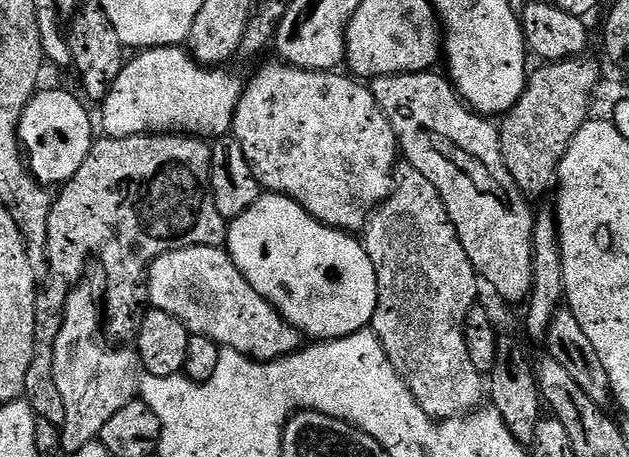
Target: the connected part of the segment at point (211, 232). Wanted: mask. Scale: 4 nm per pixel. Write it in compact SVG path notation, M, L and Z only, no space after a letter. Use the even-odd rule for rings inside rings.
M183 134L127 136L121 140L100 138L93 143L86 162L78 166L74 178L70 178L67 184L55 193L49 214L48 241L46 242L47 273L42 287L36 293L34 362L30 362L30 370L26 370L26 386L23 395L23 399L27 400L37 417L56 425L66 422L64 399L54 386L52 373L54 350L52 347L60 324L64 321L64 302L69 292L84 279L89 271L88 259L91 256L97 256L101 264L99 267L104 273L103 335L117 345L128 346L138 338L142 318L150 310L149 264L162 254L179 248L193 248L194 246L224 248L228 243L228 225L229 221L224 220L222 214L218 214L218 206L214 206L211 143Z

